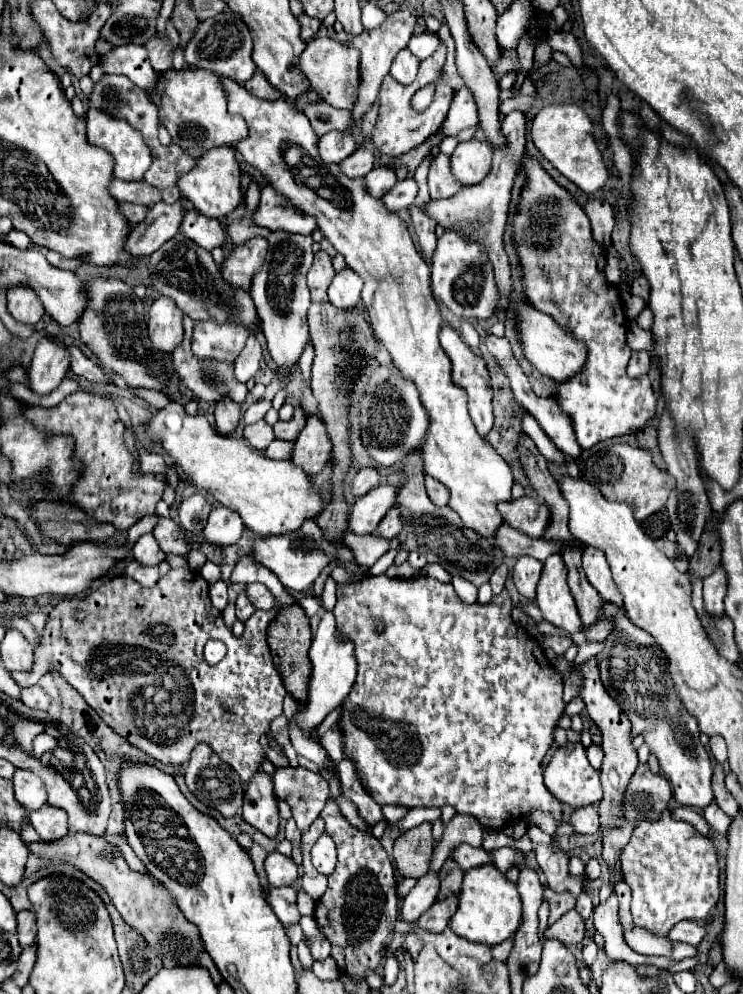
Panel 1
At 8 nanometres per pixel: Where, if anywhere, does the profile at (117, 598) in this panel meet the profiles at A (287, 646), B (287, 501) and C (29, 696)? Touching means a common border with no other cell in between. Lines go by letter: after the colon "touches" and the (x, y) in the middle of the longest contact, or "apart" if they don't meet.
A: touches (271, 653)
B: apart
C: touches (30, 686)

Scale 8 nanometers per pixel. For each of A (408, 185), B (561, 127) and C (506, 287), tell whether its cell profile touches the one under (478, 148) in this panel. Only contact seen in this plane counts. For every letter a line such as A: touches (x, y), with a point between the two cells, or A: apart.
A: apart
B: apart
C: touches (487, 175)

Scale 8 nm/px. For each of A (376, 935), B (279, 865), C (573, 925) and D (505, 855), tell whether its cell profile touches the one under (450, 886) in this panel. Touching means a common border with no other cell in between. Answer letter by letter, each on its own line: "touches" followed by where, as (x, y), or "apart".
A: apart
B: apart
C: apart
D: apart

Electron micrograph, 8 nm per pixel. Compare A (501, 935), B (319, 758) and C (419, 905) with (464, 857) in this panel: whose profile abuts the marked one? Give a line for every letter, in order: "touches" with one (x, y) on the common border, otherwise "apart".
A: touches (478, 866)
B: apart
C: apart

